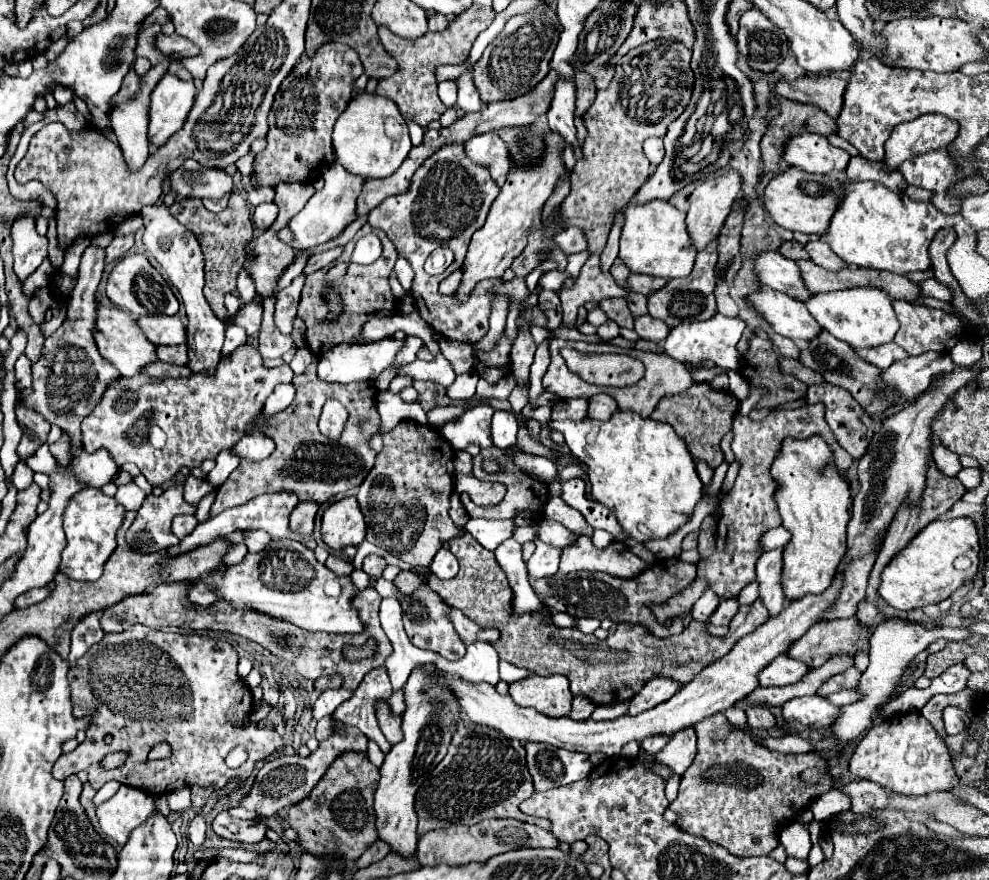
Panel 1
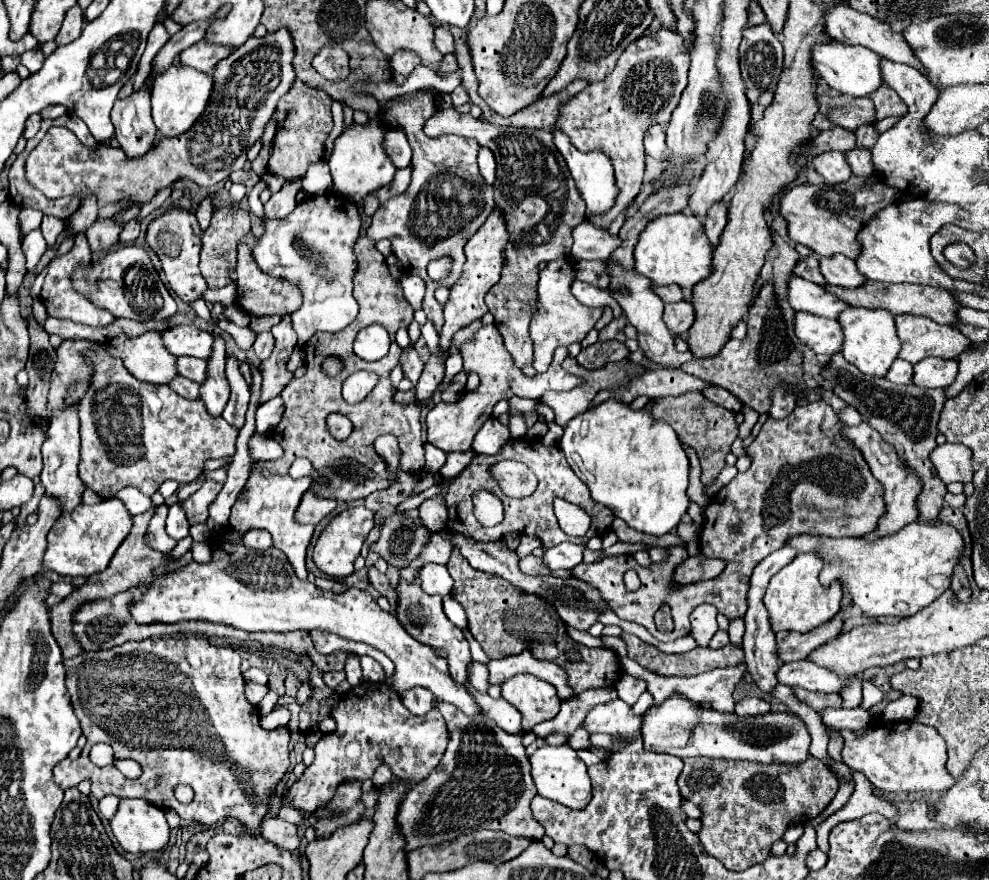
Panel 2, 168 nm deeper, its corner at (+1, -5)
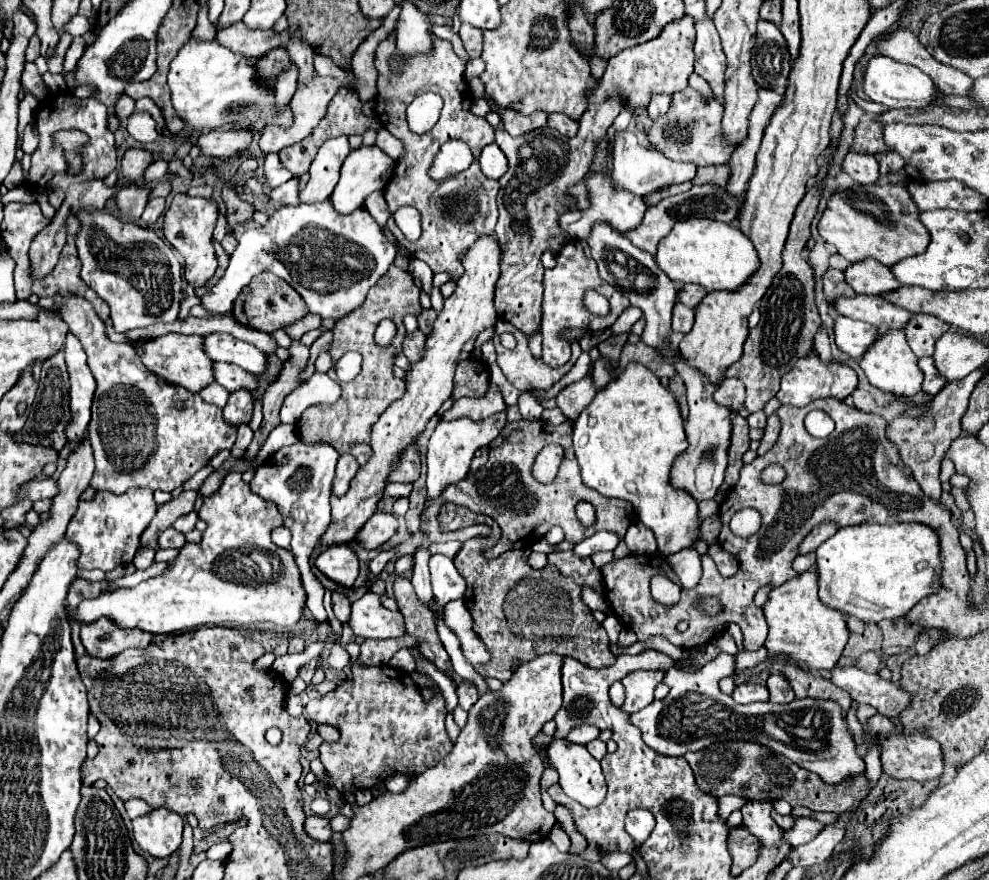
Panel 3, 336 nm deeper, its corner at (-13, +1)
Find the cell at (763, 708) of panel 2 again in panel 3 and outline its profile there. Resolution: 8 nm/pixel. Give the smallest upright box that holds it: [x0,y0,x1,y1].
[732,682,768,704]

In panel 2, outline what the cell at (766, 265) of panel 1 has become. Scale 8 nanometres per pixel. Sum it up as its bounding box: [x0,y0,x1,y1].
[788,274,848,320]

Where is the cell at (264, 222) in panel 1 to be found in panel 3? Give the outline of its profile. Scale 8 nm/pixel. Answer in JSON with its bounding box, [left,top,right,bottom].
[270,178,298,204]

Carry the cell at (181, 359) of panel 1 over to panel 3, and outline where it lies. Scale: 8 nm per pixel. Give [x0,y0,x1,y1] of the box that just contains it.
[214,362,258,392]

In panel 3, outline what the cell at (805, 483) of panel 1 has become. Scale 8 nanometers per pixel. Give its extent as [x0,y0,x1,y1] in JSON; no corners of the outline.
[762,572,848,670]

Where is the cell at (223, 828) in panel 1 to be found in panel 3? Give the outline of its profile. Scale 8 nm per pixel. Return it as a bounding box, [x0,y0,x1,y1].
[306,816,334,842]

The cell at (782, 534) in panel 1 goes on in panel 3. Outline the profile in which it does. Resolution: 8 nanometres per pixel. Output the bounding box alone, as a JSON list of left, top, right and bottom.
[816,524,940,622]

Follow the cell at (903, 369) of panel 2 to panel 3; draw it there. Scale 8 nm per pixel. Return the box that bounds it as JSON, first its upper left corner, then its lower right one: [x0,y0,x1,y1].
[918,358,948,398]

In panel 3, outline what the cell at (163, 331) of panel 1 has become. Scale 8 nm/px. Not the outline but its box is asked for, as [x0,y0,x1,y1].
[204,334,268,376]

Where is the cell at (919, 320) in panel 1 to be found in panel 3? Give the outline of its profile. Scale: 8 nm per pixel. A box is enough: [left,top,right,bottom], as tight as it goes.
[906,314,950,358]

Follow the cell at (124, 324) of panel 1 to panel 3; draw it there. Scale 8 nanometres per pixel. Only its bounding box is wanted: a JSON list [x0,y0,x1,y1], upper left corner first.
[142,334,214,392]

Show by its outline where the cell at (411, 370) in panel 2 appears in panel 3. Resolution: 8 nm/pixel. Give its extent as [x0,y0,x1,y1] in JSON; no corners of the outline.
[402,330,426,362]

